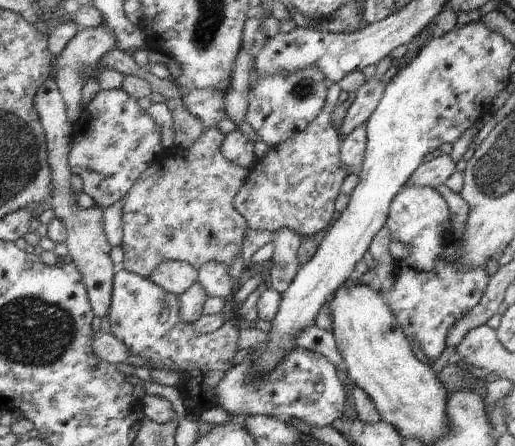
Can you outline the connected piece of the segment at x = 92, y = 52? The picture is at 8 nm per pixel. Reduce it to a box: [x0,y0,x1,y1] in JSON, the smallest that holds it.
[54,24,117,124]

